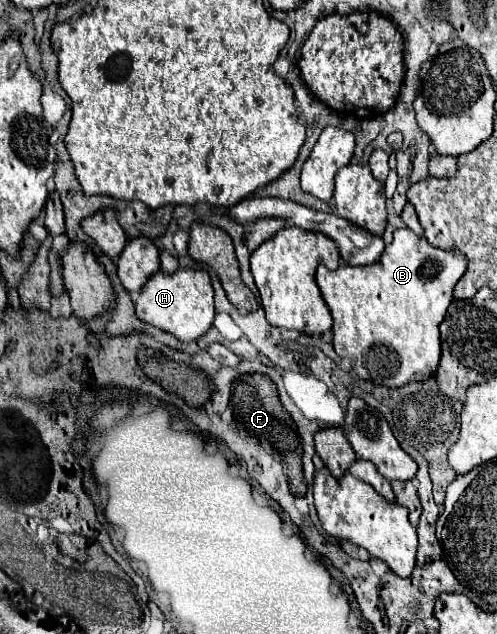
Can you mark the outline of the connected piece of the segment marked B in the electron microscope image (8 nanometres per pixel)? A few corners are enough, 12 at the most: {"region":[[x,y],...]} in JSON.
{"region":[[399,228],[317,268],[333,346],[381,386],[435,374],[459,252]]}

